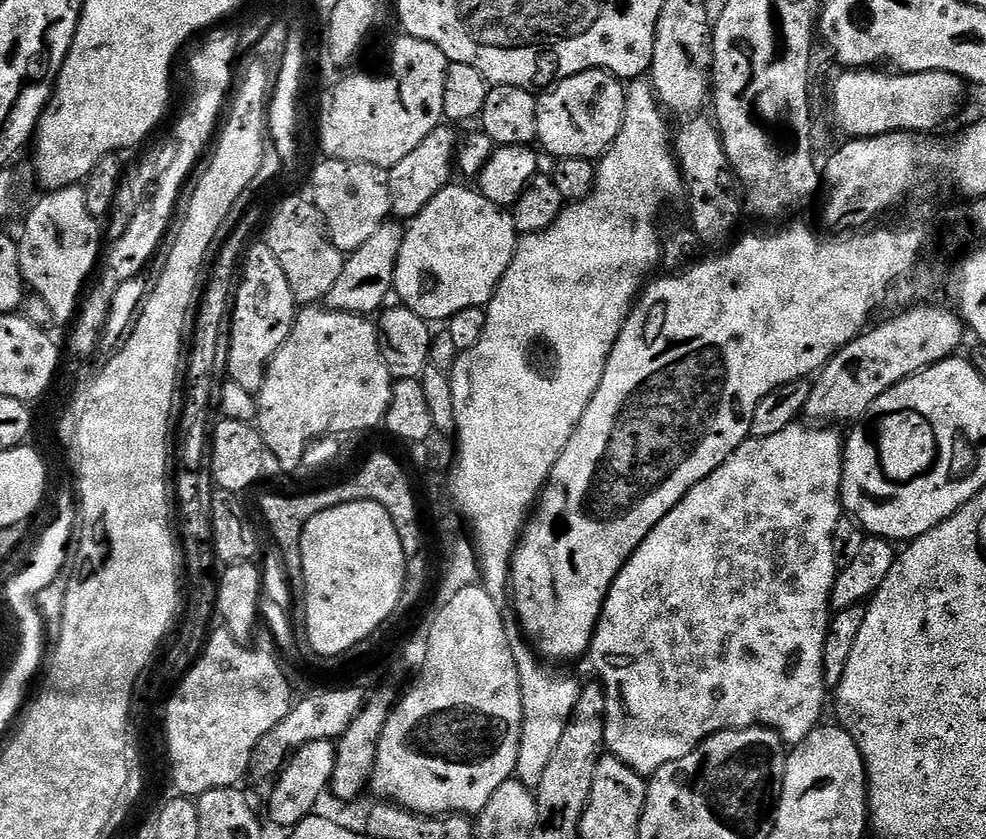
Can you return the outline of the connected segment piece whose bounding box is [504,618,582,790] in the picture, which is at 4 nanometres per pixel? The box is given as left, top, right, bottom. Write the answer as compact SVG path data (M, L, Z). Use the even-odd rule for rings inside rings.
M505 619L504 626L514 662L518 666L522 714L524 715L515 779L521 780L526 787L534 790L538 782L542 782L542 770L546 770L550 757L554 755L558 741L562 738L562 730L566 730L566 722L574 710L574 702L578 702L582 684L572 676L563 676L562 673L555 672L552 669L555 667L545 663L530 647L529 641L522 635L522 629L515 619Z

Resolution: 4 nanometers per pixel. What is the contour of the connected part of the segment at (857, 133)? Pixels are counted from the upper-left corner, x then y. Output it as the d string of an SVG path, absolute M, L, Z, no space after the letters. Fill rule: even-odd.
M844 70L832 84L832 124L844 138L881 136L887 132L932 134L960 108L966 81L949 72L906 72L886 76L882 70Z

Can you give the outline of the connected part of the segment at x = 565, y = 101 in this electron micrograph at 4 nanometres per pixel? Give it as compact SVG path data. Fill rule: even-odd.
M601 68L574 74L565 80L557 80L551 88L540 92L536 101L536 140L539 147L544 147L556 160L582 158L599 161L614 142L614 138L618 138L618 130L622 130L627 97L625 85L620 77L611 76Z

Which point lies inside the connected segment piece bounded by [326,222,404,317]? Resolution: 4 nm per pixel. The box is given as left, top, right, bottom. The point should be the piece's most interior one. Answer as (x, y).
(367, 275)

